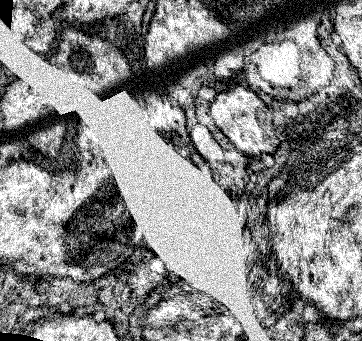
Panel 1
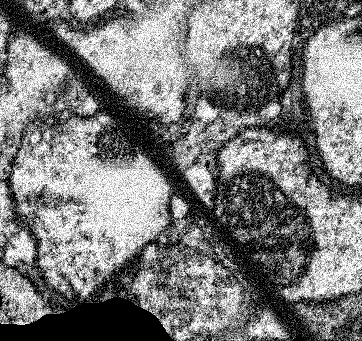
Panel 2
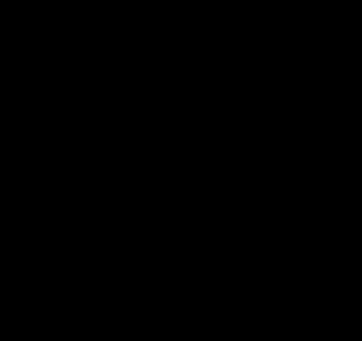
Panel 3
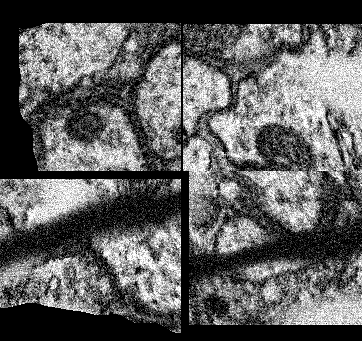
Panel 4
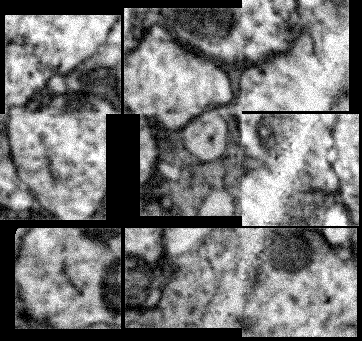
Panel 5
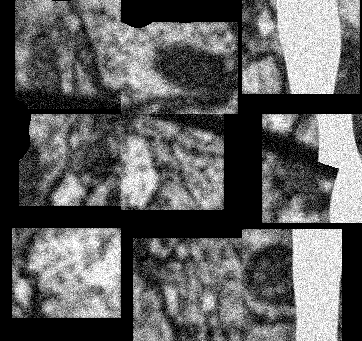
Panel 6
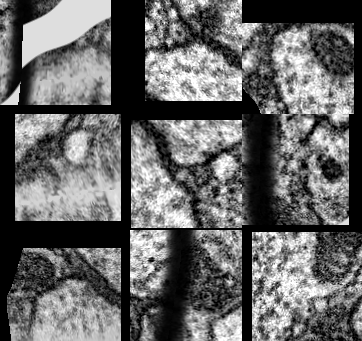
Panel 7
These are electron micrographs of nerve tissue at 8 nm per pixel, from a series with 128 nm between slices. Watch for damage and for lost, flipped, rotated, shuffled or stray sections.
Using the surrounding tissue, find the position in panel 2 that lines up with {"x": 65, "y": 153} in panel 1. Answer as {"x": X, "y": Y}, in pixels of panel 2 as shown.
{"x": 330, "y": 166}

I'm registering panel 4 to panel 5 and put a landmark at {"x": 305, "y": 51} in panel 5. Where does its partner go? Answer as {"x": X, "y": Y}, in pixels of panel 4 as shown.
{"x": 312, "y": 43}

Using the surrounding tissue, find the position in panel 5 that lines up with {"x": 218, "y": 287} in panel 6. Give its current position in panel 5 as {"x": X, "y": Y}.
{"x": 204, "y": 279}

